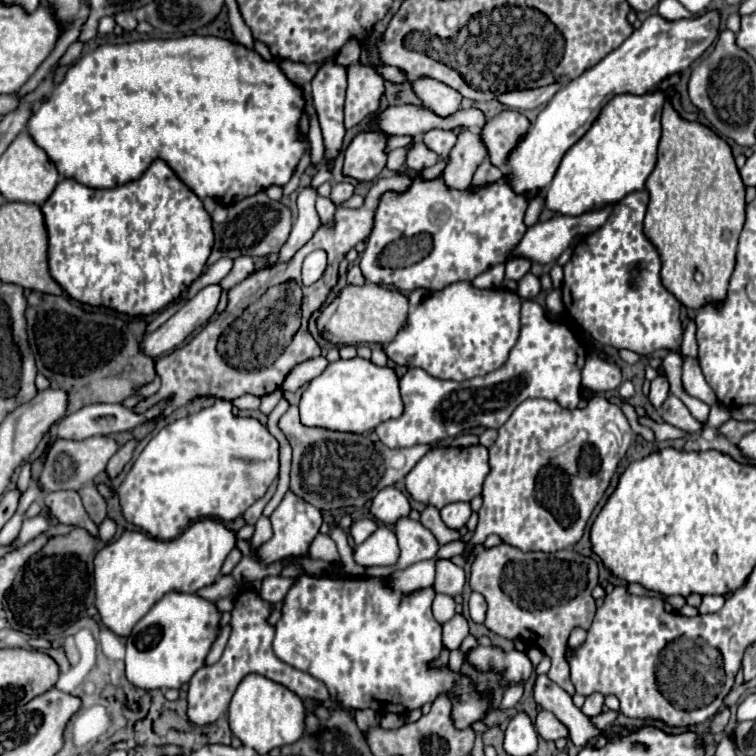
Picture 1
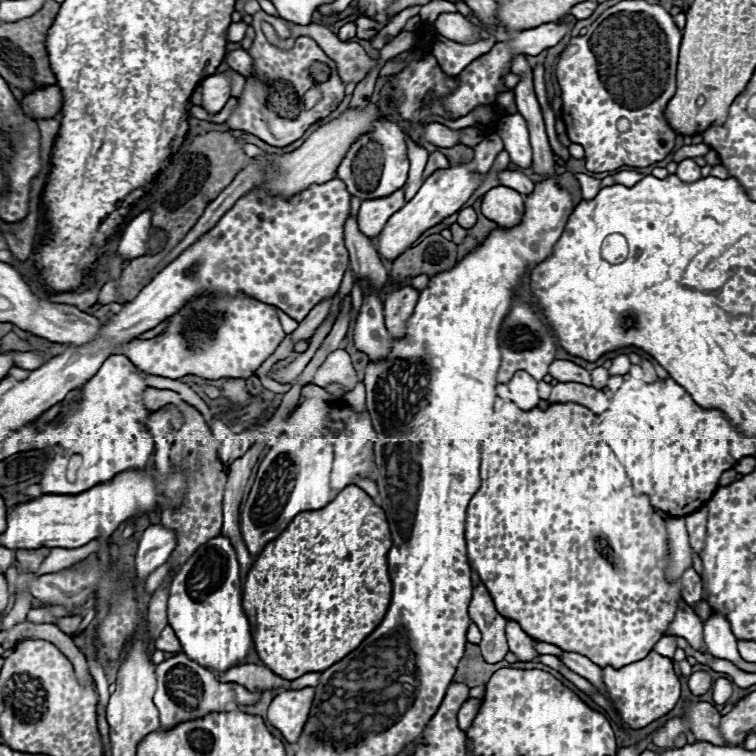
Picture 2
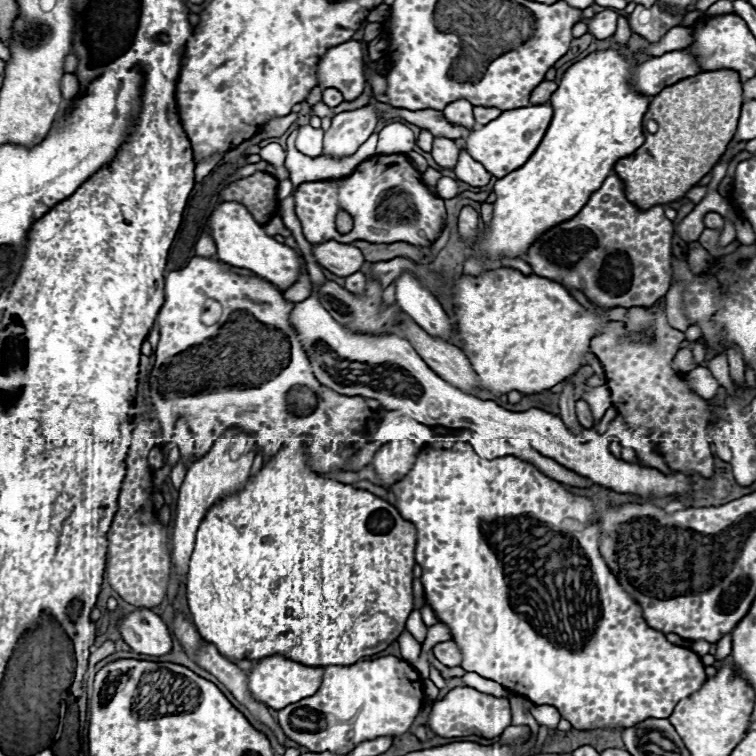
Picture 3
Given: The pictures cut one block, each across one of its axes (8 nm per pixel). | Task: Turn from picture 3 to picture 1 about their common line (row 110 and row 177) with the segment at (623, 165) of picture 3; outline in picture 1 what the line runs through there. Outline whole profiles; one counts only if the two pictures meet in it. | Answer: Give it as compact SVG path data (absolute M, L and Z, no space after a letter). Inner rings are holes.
M666 98L664 102L658 162L646 180L646 190L650 194L650 204L644 218L644 232L660 254L660 260L662 260L660 278L666 290L670 290L680 304L694 310L698 310L704 304L718 304L720 300L724 300L728 290L728 280L736 264L738 236L744 226L744 206L746 206L744 184L740 180L740 172L734 164L734 156L728 142L722 140L708 126L680 118L670 98ZM724 230L732 234L728 240L722 238ZM696 272L702 274L702 282L696 282L694 278Z

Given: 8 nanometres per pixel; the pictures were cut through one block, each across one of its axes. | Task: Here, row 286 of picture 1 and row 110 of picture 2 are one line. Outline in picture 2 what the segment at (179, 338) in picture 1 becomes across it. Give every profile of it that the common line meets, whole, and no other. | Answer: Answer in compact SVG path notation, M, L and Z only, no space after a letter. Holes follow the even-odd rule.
M226 72L212 74L202 80L202 108L208 114L218 114L230 98L230 80Z

